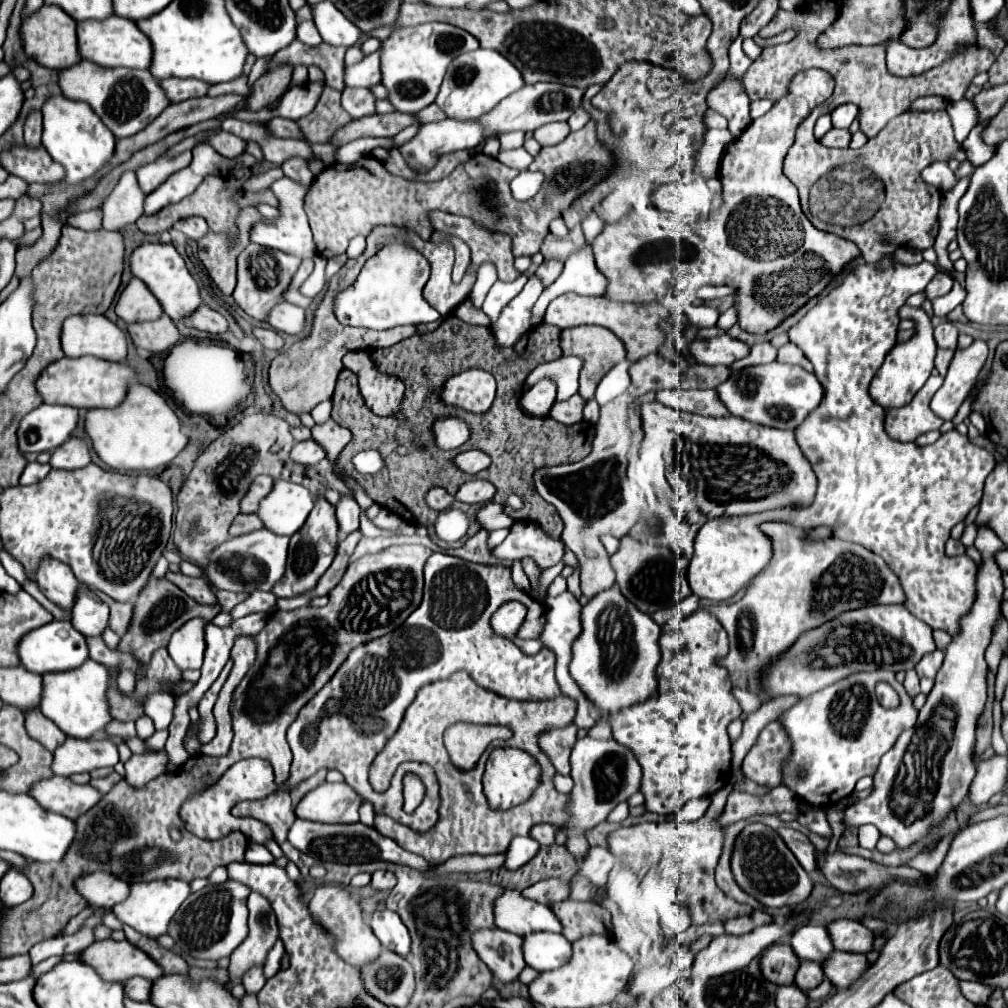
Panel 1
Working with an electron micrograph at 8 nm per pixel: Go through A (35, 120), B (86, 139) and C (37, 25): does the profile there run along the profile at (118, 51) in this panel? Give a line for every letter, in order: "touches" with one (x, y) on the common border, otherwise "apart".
A: apart
B: apart
C: touches (77, 42)

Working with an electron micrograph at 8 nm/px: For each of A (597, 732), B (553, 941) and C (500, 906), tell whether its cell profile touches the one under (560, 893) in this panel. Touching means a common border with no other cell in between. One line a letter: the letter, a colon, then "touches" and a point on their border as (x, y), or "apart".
A: apart
B: apart
C: touches (534, 899)

